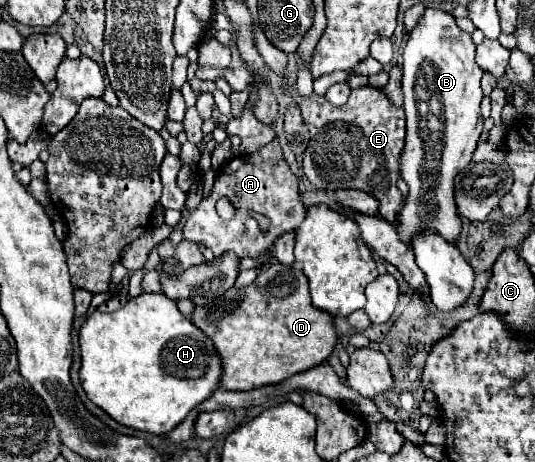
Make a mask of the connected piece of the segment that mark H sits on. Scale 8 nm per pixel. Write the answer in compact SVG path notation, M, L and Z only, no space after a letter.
M141 293L139 297L133 297L125 303L125 307L121 307L119 311L115 313L99 313L95 311L93 315L87 317L87 321L83 323L81 331L79 331L79 343L81 343L81 371L79 371L79 377L81 377L81 385L87 393L87 397L99 405L103 411L107 411L115 421L127 425L127 427L135 427L139 431L147 431L147 433L155 433L155 435L167 435L169 431L173 431L199 403L203 403L205 399L211 397L211 393L217 389L219 381L221 381L221 375L223 375L223 361L221 361L221 355L219 351L213 347L213 341L199 329L195 327L179 309L177 309L177 303L171 301L169 297L165 297L163 293Z

